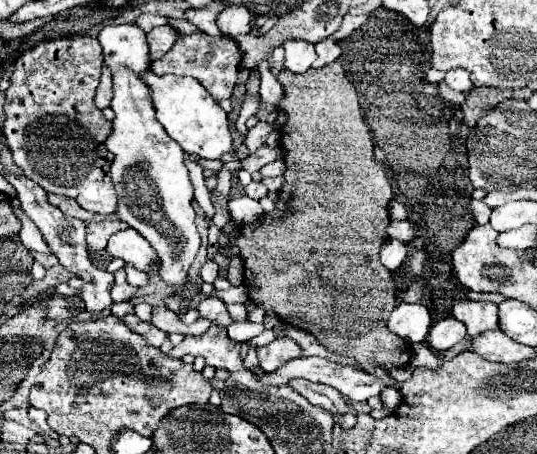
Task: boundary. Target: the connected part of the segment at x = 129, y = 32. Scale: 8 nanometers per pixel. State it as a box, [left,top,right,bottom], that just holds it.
[98,24,200,288]

